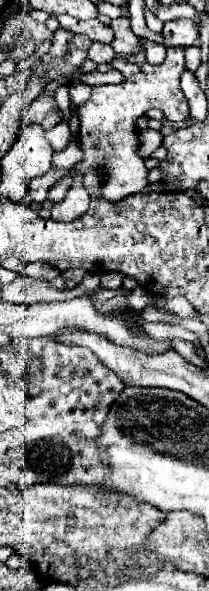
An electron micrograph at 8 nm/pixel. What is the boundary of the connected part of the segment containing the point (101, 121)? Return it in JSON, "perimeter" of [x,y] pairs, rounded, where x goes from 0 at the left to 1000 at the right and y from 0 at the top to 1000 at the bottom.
{"perimeter":[[[804,83],[804,96],[775,110],[718,110],[718,107],[612,107],[593,100],[545,100],[526,107],[545,117],[574,117],[574,124],[603,130],[574,144],[469,144],[440,147],[431,168],[373,184],[383,198],[383,222],[373,239],[402,255],[402,269],[325,289],[230,327],[230,337],[278,343],[325,327],[344,306],[364,296],[402,296],[431,286],[459,286],[488,299],[488,333],[507,340],[574,340],[632,327],[679,323],[708,316],[708,286],[689,279],[689,269],[660,262],[660,222],[651,205],[699,195],[727,181],[775,184],[794,201],[823,205],[890,205],[909,198],[890,164],[861,151],[861,127],[890,117],[880,110],[880,86],[871,83]]]}

